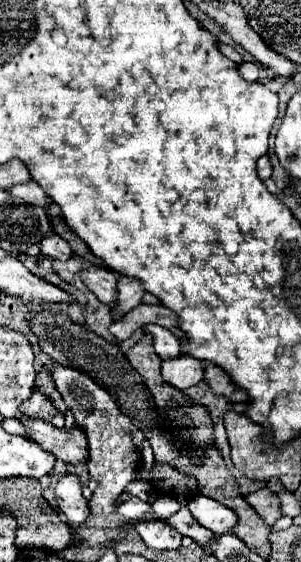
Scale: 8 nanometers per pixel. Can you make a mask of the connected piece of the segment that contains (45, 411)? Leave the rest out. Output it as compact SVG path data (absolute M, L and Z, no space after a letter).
M35 388L31 398L27 398L23 404L21 404L21 412L29 418L39 418L39 420L45 420L45 422L51 422L55 424L57 428L63 428L65 424L65 416L53 406L51 398L43 394L43 390Z

